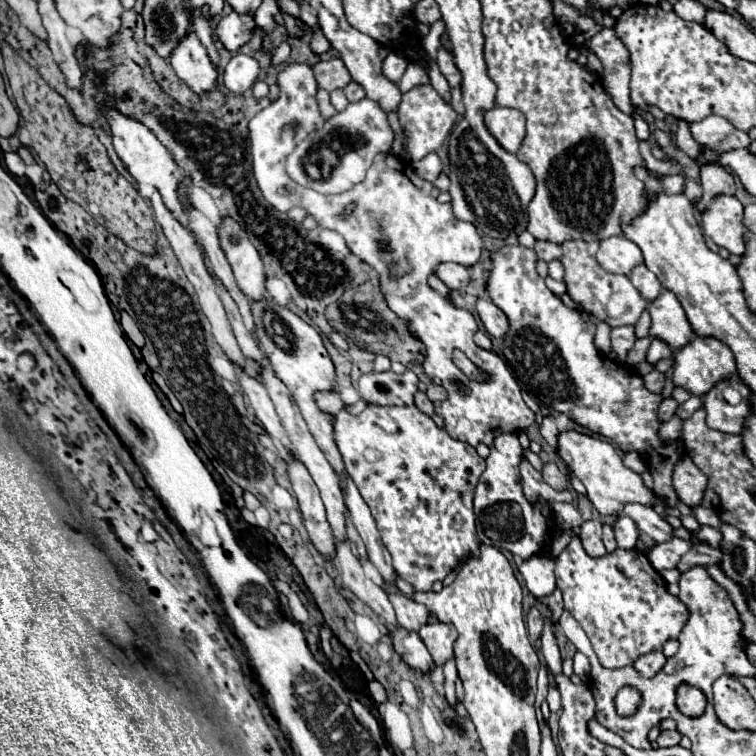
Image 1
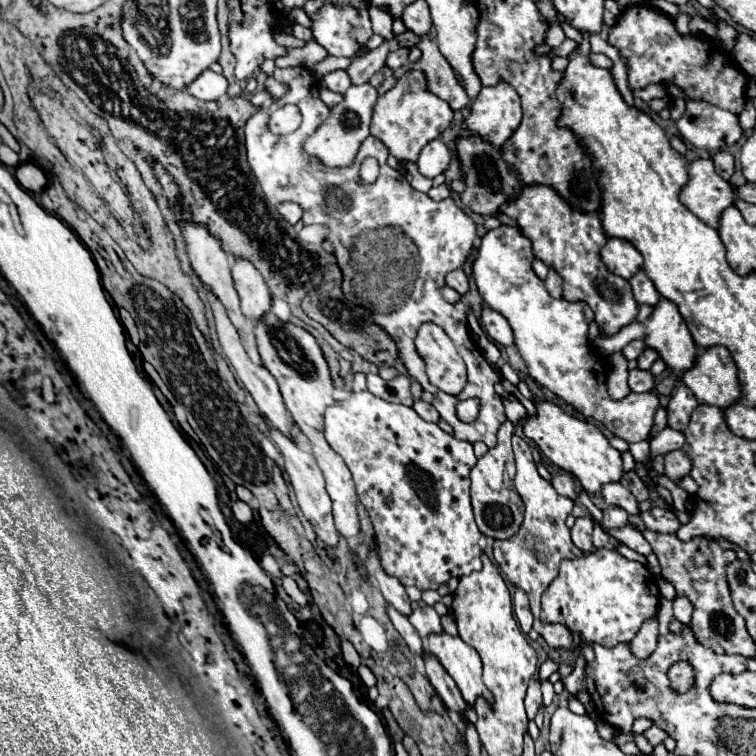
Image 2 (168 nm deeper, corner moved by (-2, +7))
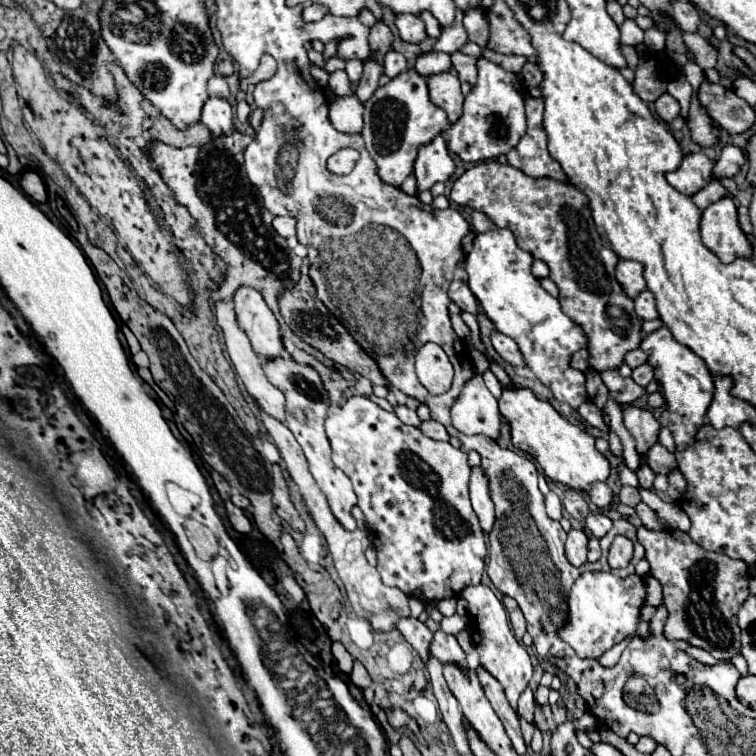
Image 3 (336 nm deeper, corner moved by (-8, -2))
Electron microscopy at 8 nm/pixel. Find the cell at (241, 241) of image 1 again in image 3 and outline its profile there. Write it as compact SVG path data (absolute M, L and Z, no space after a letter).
M240 287L234 293L234 307L238 327L246 331L256 353L272 359L282 355L282 339L278 321L272 309L266 305L262 293L250 287Z

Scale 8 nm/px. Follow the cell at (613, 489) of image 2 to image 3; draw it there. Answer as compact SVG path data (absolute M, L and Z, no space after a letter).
M594 483L592 485L592 491L590 491L590 499L600 509L606 509L606 507L612 507L614 505L614 493L612 493L612 489L606 483Z

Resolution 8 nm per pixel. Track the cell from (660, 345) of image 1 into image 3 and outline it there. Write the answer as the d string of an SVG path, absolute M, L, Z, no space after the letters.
M646 363L646 365L640 365L638 369L634 369L632 379L634 379L638 385L646 387L646 385L654 379L654 369L652 369L652 365L650 365L650 363Z

